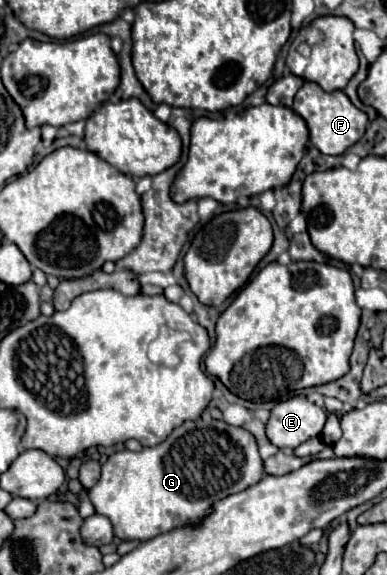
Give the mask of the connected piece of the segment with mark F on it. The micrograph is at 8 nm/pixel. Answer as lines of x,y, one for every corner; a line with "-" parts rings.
305,82
299,92
295,94
293,110
305,118
309,132
311,132
311,142
323,152
323,154
343,154
347,148
351,148
367,128
367,114
359,110
345,92
335,90
335,92
325,92
319,84
315,82

